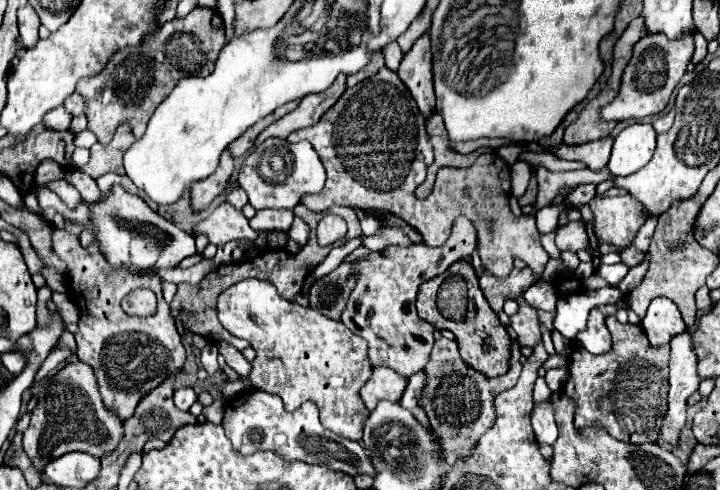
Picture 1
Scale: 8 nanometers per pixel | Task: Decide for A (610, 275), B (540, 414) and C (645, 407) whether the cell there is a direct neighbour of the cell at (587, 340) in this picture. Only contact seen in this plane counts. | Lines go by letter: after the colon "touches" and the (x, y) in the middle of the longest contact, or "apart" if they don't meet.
A: apart
B: apart
C: touches (609, 335)

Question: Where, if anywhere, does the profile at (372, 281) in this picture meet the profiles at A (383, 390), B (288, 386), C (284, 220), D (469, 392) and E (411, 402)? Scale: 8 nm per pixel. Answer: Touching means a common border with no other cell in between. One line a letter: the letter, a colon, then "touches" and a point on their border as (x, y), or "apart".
A: touches (392, 370)
B: touches (362, 338)
C: apart
D: touches (429, 355)
E: touches (415, 374)

